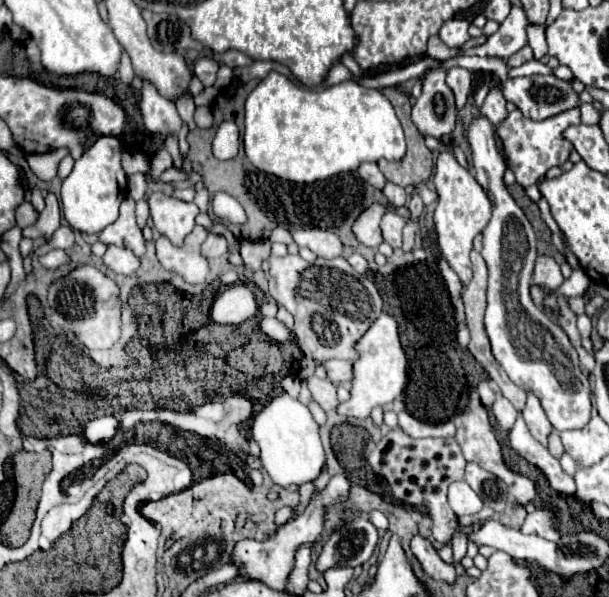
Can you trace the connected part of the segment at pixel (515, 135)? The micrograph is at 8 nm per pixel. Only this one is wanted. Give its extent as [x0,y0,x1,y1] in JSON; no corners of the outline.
[496,108,580,188]

